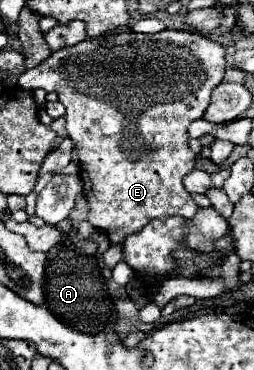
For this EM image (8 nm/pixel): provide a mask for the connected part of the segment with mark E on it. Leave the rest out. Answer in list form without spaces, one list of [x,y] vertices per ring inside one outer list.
[[[163,30],[157,34],[137,34],[137,32],[117,32],[117,34],[109,34],[109,36],[101,36],[101,38],[89,38],[85,42],[79,42],[75,46],[67,46],[63,50],[53,52],[45,62],[41,62],[39,66],[35,66],[33,70],[27,70],[23,76],[19,76],[17,84],[23,90],[37,90],[43,88],[45,92],[55,92],[59,96],[59,102],[67,108],[65,120],[67,120],[67,136],[73,140],[73,144],[77,146],[79,152],[79,168],[81,168],[81,180],[83,180],[83,192],[85,198],[89,202],[89,216],[87,220],[101,232],[109,234],[111,244],[123,244],[125,238],[129,234],[135,234],[137,230],[141,230],[145,224],[149,224],[153,218],[159,220],[167,220],[171,216],[181,216],[181,218],[193,218],[197,214],[197,204],[193,200],[193,196],[185,190],[183,186],[183,176],[187,176],[193,168],[195,168],[195,154],[189,150],[189,134],[187,128],[193,120],[203,118],[209,100],[211,100],[211,92],[215,90],[215,86],[219,86],[223,82],[225,76],[225,46],[203,38],[199,34],[191,34],[191,32],[177,32],[177,30]]]

